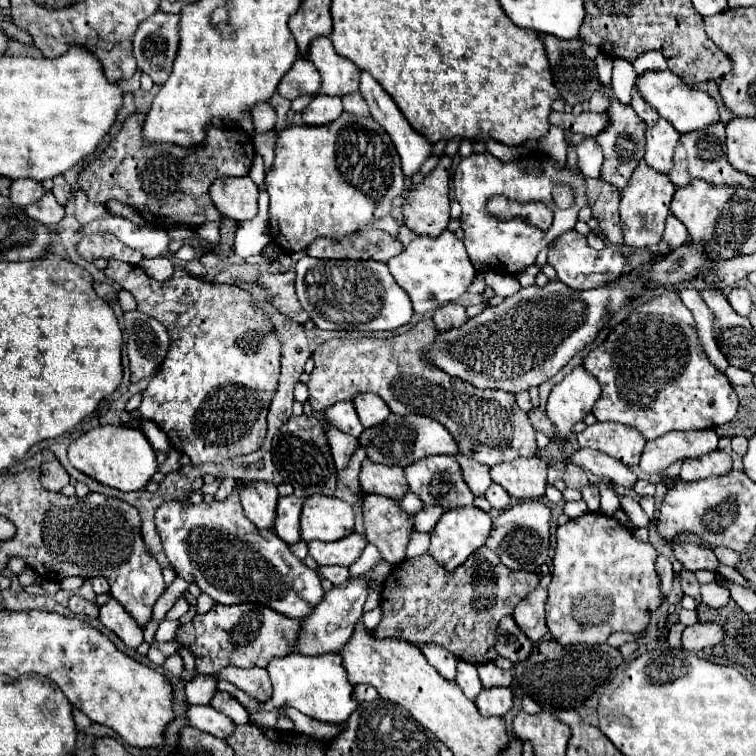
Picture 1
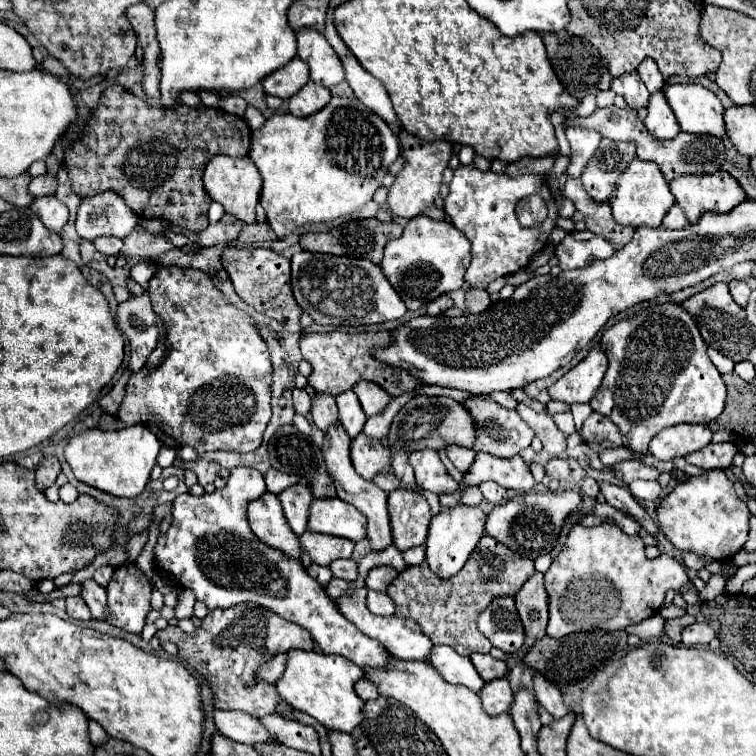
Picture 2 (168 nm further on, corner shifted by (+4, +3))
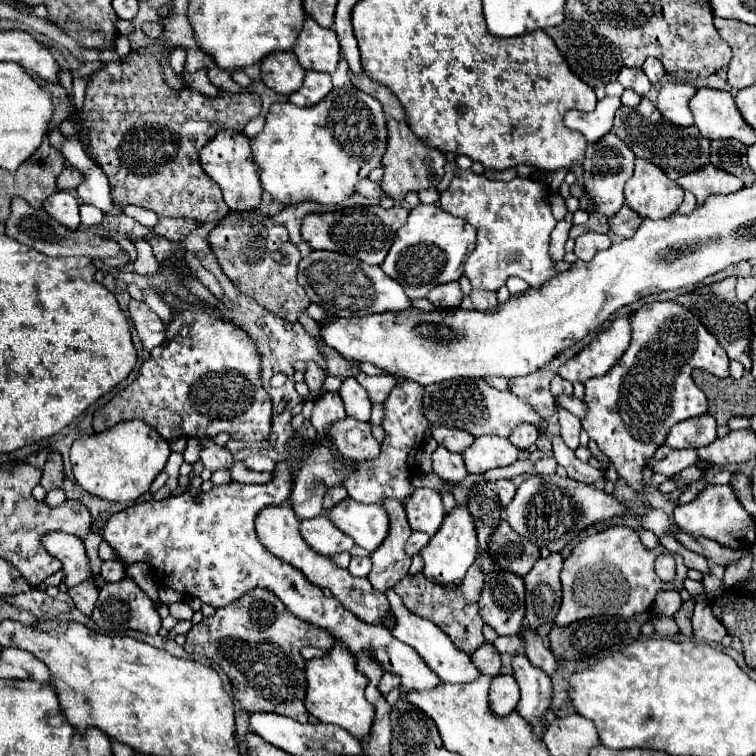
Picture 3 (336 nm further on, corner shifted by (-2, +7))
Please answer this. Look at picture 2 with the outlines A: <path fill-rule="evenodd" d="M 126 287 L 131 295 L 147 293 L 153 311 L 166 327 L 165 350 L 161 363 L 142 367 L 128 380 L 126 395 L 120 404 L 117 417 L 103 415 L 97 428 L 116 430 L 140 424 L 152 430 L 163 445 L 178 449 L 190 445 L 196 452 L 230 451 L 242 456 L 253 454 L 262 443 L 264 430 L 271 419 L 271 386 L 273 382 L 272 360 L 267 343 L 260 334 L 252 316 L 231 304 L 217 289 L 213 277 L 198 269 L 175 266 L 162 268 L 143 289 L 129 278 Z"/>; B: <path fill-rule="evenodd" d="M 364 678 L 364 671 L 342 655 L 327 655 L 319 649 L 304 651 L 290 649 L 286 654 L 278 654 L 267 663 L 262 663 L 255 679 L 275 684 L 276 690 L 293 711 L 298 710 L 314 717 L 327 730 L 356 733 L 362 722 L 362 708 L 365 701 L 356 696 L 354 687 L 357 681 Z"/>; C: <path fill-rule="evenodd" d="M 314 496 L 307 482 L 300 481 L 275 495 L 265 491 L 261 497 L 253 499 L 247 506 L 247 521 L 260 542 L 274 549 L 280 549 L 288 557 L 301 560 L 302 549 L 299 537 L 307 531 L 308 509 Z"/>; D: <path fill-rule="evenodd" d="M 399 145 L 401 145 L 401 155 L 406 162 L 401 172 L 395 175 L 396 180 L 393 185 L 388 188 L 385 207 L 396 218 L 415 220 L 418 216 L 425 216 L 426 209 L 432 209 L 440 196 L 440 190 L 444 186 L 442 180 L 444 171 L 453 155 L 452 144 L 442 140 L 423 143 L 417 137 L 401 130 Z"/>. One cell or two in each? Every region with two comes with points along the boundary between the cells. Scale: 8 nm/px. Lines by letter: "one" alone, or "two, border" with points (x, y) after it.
A: one
B: two, border (285, 654), (283, 670), (275, 683)
C: two, border (277, 495), (284, 519), (288, 527), (298, 538)
D: one

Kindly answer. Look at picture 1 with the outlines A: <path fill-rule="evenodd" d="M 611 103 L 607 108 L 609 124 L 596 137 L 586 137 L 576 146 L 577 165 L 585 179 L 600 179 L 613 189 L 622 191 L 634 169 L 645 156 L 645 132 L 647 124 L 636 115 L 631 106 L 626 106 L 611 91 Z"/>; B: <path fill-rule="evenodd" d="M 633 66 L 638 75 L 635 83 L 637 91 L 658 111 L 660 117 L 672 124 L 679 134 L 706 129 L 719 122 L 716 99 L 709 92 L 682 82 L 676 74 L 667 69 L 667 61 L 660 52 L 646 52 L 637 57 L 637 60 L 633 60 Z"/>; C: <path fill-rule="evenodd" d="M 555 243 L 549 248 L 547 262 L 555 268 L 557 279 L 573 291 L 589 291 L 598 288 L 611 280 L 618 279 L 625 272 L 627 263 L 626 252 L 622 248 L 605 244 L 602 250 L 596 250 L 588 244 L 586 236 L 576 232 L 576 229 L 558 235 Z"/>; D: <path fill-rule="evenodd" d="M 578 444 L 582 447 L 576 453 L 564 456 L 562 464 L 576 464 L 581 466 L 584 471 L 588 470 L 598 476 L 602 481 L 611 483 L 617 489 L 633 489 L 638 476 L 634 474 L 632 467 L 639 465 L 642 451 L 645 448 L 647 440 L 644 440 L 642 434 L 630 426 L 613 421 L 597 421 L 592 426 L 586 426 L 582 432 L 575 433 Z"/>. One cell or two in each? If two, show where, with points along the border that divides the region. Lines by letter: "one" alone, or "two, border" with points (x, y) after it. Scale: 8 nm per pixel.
A: two, border (595, 137), (596, 143), (602, 152), (602, 162), (599, 171), (600, 178)
B: two, border (666, 69), (645, 71), (638, 75)
C: one
D: two, border (582, 449), (589, 447), (602, 451), (631, 467)

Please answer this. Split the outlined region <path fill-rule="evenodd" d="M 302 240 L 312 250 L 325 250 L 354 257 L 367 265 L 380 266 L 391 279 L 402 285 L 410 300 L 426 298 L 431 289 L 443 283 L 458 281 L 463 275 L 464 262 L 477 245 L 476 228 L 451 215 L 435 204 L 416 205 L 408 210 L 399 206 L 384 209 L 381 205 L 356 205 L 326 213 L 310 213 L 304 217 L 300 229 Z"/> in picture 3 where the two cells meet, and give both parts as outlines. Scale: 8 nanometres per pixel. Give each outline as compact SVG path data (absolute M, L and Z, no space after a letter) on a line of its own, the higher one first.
M435 204L412 207L406 223L396 231L388 256L380 265L391 279L402 285L410 300L426 298L431 289L458 281L464 262L477 245L476 228Z
M356 205L326 213L310 213L304 217L300 234L312 250L325 250L354 257L367 265L382 265L388 256L396 231L406 223L408 210L399 206L384 209L381 205Z

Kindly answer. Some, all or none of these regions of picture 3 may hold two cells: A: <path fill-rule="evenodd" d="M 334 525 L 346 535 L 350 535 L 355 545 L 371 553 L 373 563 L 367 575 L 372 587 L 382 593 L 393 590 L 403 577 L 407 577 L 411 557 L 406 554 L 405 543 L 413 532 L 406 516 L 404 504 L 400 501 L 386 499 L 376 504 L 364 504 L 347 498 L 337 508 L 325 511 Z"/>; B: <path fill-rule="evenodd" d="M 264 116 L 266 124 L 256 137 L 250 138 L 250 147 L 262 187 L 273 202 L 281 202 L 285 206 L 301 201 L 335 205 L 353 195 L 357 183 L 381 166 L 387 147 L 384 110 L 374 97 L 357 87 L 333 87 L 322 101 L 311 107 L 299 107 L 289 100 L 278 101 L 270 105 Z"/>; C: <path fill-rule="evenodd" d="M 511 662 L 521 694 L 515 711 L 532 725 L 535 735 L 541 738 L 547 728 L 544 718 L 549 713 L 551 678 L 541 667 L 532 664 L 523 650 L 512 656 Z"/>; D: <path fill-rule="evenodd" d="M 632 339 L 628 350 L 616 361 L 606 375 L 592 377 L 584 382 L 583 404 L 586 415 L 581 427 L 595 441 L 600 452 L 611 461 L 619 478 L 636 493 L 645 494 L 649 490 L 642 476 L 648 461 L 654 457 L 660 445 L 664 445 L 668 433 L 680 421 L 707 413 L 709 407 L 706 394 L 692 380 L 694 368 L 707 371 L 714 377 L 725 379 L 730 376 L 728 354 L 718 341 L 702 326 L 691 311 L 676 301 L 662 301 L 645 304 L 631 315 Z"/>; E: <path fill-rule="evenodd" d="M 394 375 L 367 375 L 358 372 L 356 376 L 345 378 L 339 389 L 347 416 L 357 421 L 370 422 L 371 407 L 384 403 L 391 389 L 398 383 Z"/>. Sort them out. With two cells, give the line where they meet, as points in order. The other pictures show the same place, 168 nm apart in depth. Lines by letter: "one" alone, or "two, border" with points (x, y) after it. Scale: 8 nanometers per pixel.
A: two, border (383, 502), (383, 508), (389, 516), (389, 530), (373, 553)
B: one
C: one
D: one
E: two, border (355, 376), (355, 379), (373, 403)

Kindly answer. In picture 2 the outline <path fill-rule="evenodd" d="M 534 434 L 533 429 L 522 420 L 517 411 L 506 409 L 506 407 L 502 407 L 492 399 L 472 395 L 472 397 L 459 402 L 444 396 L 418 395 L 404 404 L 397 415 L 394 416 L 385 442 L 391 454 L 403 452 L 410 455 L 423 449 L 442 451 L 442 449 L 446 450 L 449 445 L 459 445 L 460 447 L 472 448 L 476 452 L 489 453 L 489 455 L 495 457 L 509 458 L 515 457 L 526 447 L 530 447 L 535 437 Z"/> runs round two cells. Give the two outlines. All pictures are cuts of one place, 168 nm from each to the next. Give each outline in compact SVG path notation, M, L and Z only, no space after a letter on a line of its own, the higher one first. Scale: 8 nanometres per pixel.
M418 395L404 404L397 415L394 416L394 420L389 426L385 442L391 454L403 452L410 455L414 452L420 452L420 450L423 449L436 449L436 451L442 451L442 449L446 450L449 445L459 445L460 447L471 448L474 440L474 420L472 419L471 414L468 413L467 408L463 407L462 402L444 396L431 397L428 395Z
M472 395L461 402L474 420L475 440L471 445L474 451L489 453L495 457L509 458L515 457L526 447L530 447L535 432L514 409L506 409L496 401L479 395Z

